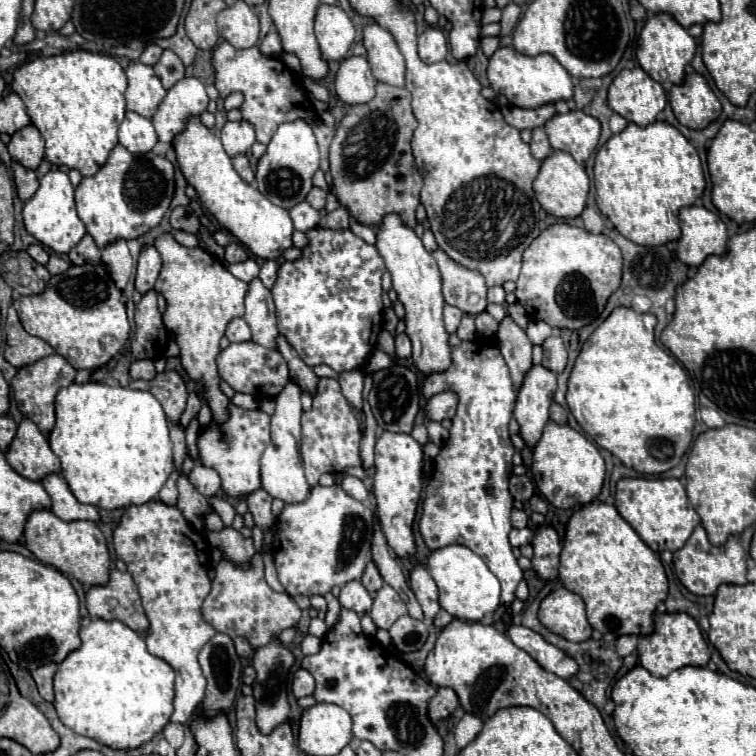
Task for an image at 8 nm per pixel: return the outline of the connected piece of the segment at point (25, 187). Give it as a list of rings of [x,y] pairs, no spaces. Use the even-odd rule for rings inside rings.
[[[17,161],[11,165],[13,167],[13,177],[15,177],[15,187],[17,187],[17,195],[19,199],[25,203],[33,197],[33,193],[39,187],[39,179],[35,175],[35,171],[25,169],[23,165],[19,165]]]

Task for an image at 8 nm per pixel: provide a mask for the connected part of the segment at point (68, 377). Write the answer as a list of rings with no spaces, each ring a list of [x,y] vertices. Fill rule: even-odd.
[[[53,353],[49,357],[39,359],[37,363],[31,363],[27,367],[21,367],[17,371],[17,375],[13,377],[13,381],[11,381],[11,389],[13,389],[13,396],[15,401],[17,401],[19,411],[27,419],[31,419],[33,423],[37,423],[37,427],[45,435],[49,435],[51,429],[55,427],[55,395],[57,395],[59,389],[63,389],[63,387],[67,387],[67,385],[73,383],[75,373],[77,371],[67,363],[65,357]]]

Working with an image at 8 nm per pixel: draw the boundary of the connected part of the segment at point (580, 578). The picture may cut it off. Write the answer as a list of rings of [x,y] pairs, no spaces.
[[[587,503],[577,509],[565,531],[565,543],[561,551],[559,579],[567,589],[581,595],[587,607],[587,619],[593,629],[605,633],[621,635],[649,635],[653,631],[653,613],[659,601],[667,597],[667,575],[655,551],[637,535],[637,531],[617,513],[615,505],[609,503]]]

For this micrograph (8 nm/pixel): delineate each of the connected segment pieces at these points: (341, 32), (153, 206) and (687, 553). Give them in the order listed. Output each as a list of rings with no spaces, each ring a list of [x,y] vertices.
[[[319,5],[315,15],[315,35],[327,61],[341,61],[355,39],[355,27],[339,5]]]
[[[115,145],[107,163],[95,175],[83,177],[75,187],[75,203],[87,233],[99,247],[105,247],[119,237],[133,239],[159,225],[169,209],[173,187],[173,165],[165,157],[159,157],[153,151],[133,155],[123,145]]]
[[[697,525],[689,541],[673,553],[673,565],[675,565],[675,575],[679,581],[695,595],[713,595],[721,583],[731,583],[731,585],[745,585],[747,579],[747,565],[745,565],[745,551],[739,543],[737,535],[731,535],[725,545],[715,547],[709,543],[707,533],[703,525]]]

